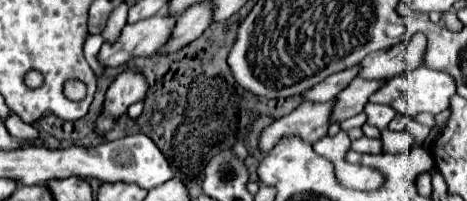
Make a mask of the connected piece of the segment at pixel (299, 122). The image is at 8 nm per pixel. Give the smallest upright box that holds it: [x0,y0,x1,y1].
[258,101,332,155]

